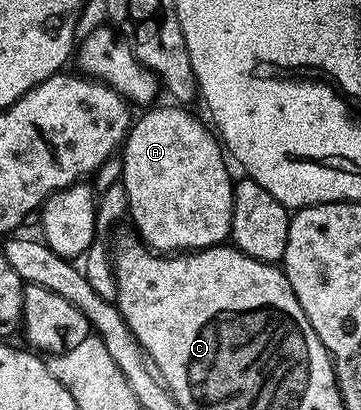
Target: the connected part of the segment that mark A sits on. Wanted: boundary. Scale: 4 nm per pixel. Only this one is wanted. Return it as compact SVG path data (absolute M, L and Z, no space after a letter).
M158 107L143 111L146 113L131 123L120 149L120 181L127 191L129 219L134 219L141 243L159 254L221 245L230 235L235 185L226 169L223 145L186 109L189 107Z

